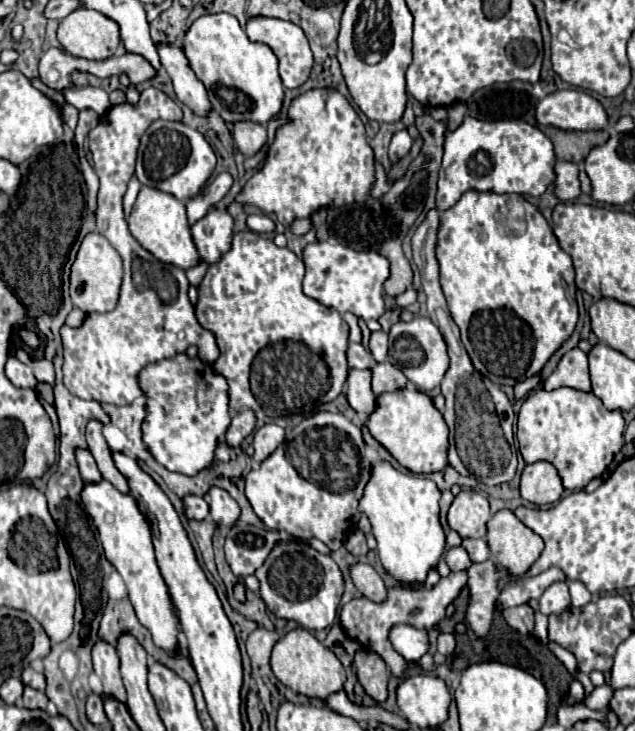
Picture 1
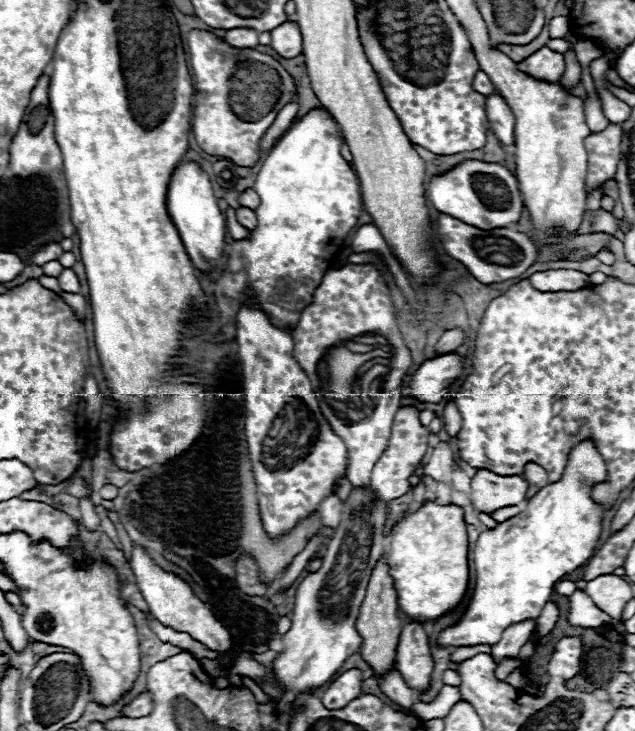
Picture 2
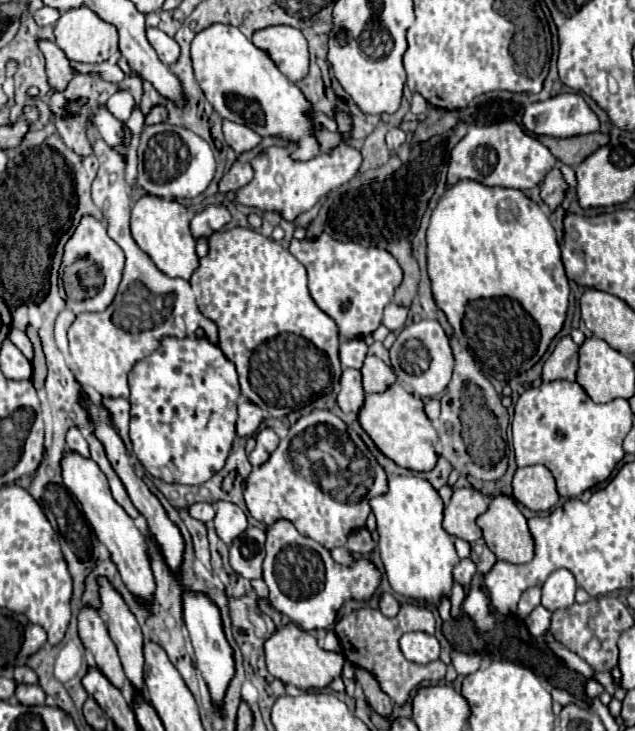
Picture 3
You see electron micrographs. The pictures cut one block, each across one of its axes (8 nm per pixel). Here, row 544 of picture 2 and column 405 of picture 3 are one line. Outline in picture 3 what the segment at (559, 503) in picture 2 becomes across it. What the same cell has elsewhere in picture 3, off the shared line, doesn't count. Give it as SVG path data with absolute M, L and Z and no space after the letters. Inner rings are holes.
M392 476L388 478L388 492L372 498L368 504L376 516L378 534L380 534L378 550L392 590L406 598L426 602L426 604L438 604L442 596L450 596L450 588L454 584L452 568L460 562L460 558L454 550L452 536L442 528L444 504L440 494L432 488L432 484L418 476Z

